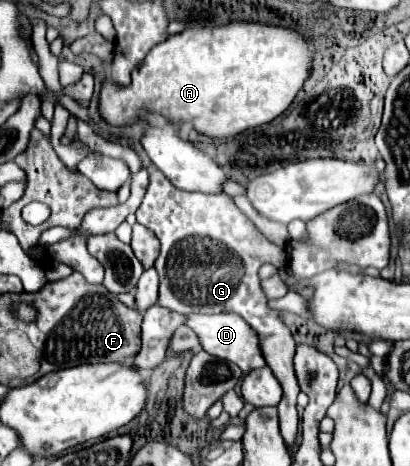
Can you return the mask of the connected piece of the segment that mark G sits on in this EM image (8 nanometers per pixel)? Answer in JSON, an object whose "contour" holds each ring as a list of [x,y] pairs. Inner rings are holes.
{"contour":[[[151,168],[149,170],[149,186],[147,194],[137,210],[137,222],[149,228],[161,242],[161,254],[155,262],[155,268],[159,272],[161,284],[159,284],[159,306],[169,308],[179,314],[221,314],[221,312],[233,312],[239,314],[257,334],[261,340],[261,350],[265,356],[267,366],[273,370],[277,380],[283,386],[283,398],[277,404],[279,410],[279,428],[281,436],[285,440],[287,450],[293,448],[297,430],[299,430],[299,414],[297,414],[297,394],[299,384],[295,380],[293,370],[293,356],[295,356],[295,340],[291,330],[283,324],[277,310],[271,310],[267,306],[267,296],[261,290],[259,284],[259,268],[265,262],[287,262],[287,254],[283,248],[269,242],[255,224],[233,204],[233,200],[227,194],[201,194],[201,192],[185,192],[175,188],[161,170]]]}

